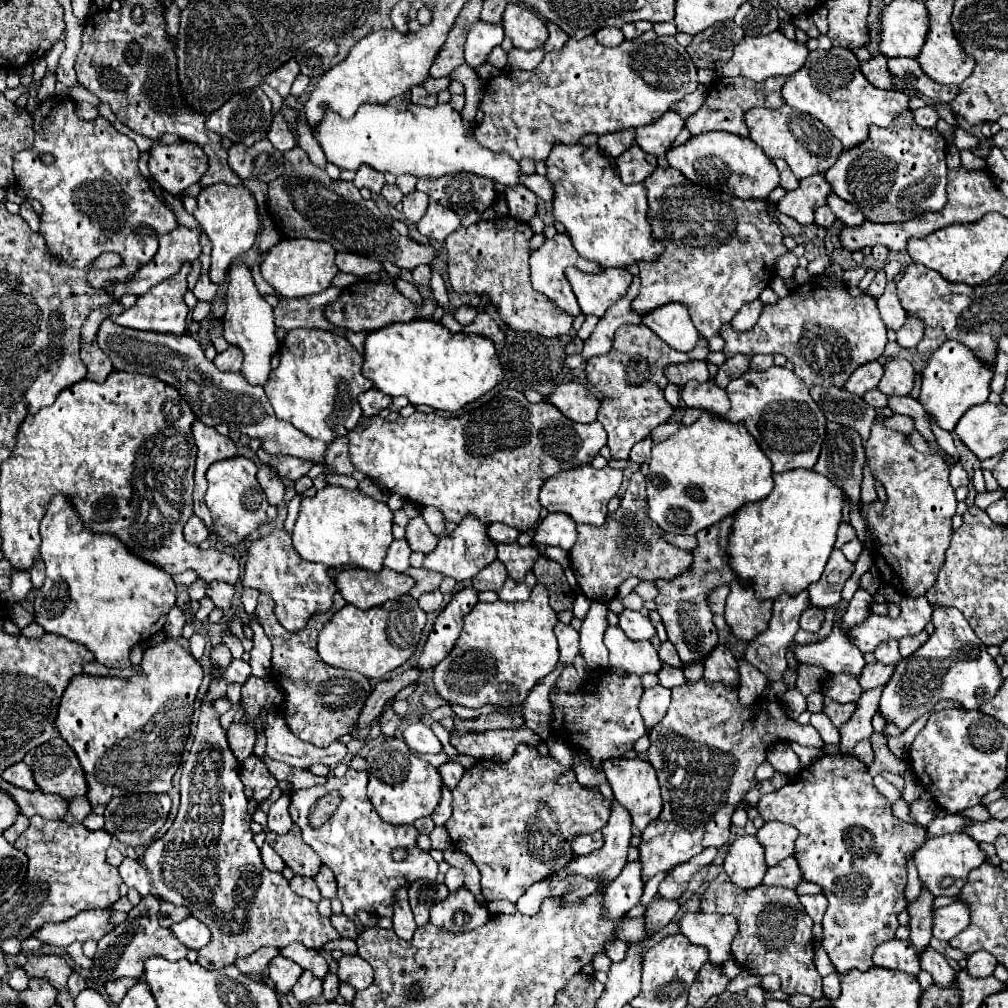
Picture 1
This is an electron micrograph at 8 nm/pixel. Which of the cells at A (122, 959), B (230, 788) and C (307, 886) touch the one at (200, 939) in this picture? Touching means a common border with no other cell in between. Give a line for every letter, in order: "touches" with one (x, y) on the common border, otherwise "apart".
A: touches (177, 939)
B: touches (206, 926)
C: apart

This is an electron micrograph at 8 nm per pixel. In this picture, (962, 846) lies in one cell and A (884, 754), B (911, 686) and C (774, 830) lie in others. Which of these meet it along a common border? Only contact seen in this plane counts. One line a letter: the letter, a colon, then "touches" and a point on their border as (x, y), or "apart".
A: apart
B: apart
C: apart

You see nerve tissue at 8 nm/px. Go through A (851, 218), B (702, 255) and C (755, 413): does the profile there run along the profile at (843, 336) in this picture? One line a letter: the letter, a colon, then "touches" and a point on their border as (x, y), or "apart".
A: apart
B: touches (723, 325)
C: touches (801, 379)

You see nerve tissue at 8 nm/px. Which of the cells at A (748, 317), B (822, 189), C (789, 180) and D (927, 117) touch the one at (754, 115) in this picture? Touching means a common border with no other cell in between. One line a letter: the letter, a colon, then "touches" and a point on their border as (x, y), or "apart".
A: apart
B: touches (811, 176)
C: touches (788, 166)
D: apart

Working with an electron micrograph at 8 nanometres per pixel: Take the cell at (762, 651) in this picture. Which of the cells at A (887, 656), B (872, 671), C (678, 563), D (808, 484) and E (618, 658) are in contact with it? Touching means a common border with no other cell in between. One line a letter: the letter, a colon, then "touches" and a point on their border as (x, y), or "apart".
A: apart
B: apart
C: apart
D: touches (788, 595)
E: apart

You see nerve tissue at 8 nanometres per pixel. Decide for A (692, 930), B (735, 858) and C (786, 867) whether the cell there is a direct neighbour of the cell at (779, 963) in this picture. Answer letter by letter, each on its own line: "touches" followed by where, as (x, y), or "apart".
A: touches (735, 923)
B: touches (736, 885)
C: touches (778, 886)

